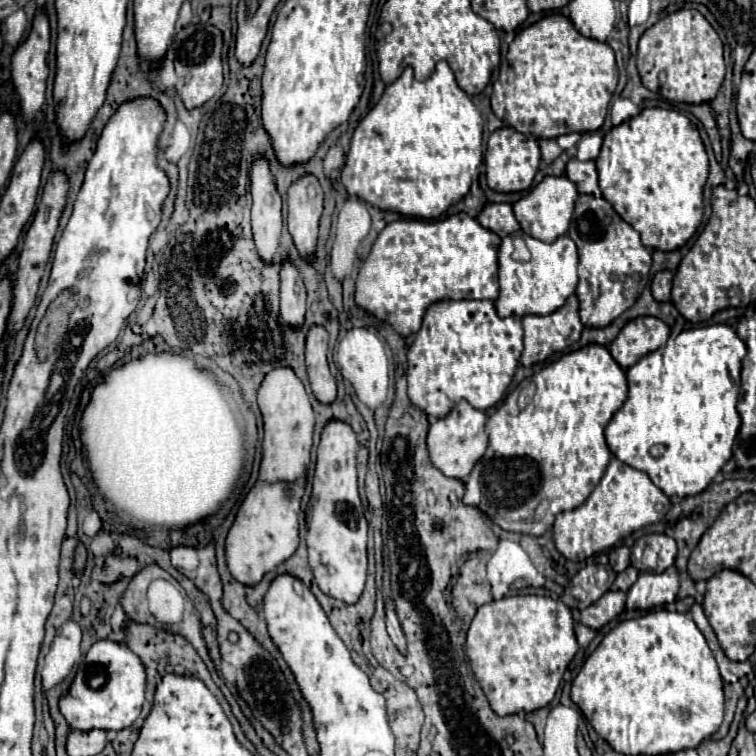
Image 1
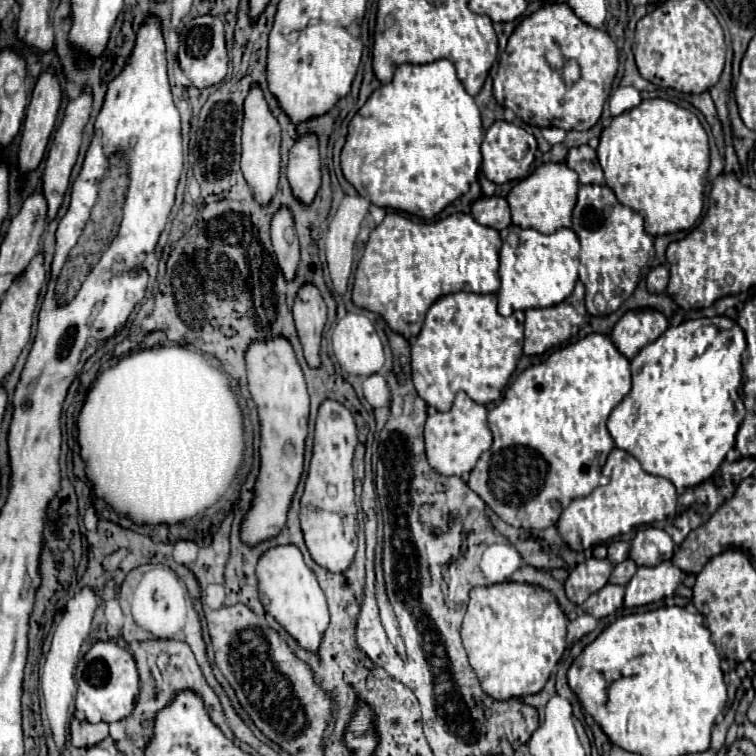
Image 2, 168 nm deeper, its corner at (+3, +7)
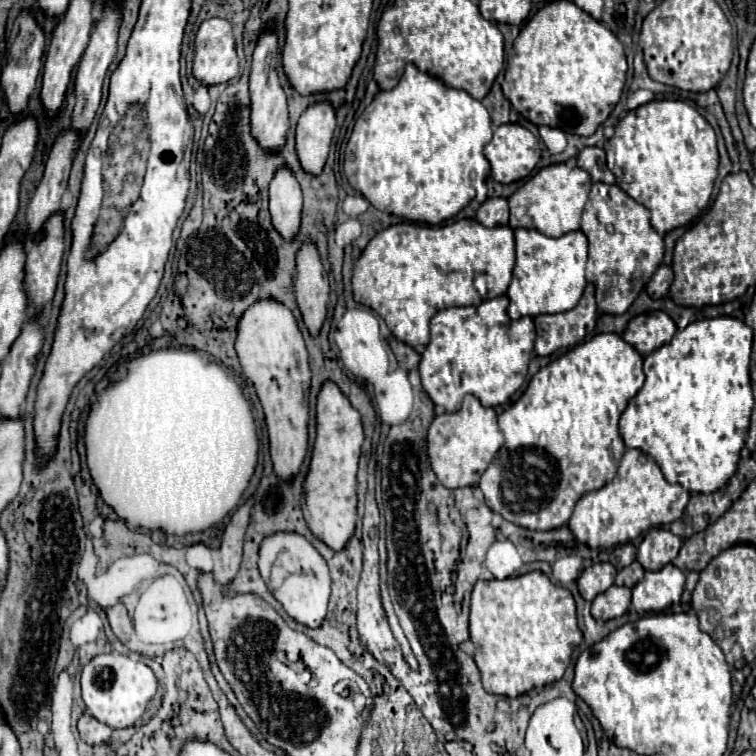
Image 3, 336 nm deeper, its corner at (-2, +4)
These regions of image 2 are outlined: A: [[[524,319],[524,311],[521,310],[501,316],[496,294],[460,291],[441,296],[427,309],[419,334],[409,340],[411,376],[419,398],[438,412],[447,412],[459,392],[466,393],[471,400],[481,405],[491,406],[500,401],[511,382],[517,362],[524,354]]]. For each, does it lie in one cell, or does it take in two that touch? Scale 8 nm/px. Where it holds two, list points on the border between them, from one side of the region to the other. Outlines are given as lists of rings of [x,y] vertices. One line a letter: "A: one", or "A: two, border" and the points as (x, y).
A: one

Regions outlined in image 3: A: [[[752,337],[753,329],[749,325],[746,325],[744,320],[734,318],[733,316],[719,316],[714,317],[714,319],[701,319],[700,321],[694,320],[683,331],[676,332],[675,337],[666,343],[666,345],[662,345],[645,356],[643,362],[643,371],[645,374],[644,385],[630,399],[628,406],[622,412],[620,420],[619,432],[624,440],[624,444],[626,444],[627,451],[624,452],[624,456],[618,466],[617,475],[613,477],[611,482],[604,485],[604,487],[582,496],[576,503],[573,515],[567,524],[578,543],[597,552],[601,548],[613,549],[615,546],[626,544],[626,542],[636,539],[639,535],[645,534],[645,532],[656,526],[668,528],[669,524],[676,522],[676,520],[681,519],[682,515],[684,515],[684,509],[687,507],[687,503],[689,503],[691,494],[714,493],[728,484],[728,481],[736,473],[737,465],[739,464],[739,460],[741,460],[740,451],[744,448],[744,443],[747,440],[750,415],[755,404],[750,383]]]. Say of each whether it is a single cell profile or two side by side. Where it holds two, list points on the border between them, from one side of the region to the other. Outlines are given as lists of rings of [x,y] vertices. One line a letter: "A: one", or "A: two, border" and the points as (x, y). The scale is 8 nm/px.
A: two, border (627, 448), (635, 447), (647, 453), (655, 461), (666, 480), (679, 484), (691, 493)

